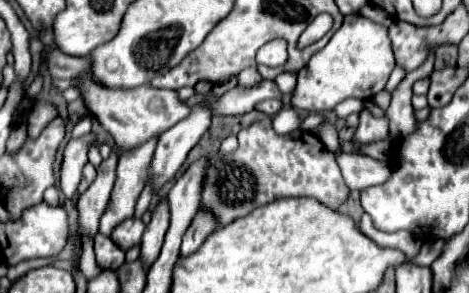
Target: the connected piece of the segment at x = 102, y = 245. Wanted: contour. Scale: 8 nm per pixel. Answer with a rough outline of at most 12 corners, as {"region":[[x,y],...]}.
{"region":[[95,236],[101,268],[119,268],[125,252],[109,236]]}

